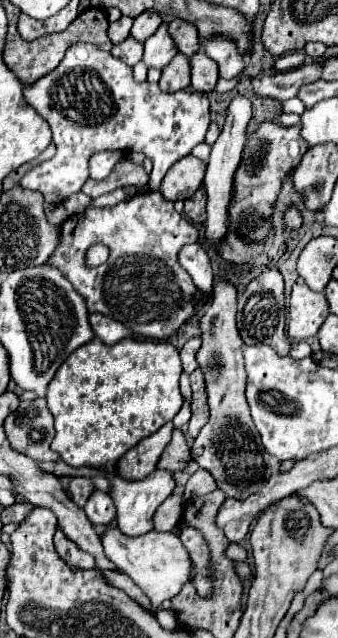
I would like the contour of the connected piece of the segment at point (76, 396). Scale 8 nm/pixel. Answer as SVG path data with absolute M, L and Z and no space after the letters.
M93 339L81 345L69 355L69 359L65 359L47 387L47 407L55 417L55 439L51 449L57 451L71 467L91 465L103 467L107 471L115 469L113 465L121 455L125 455L131 447L155 433L179 413L183 405L183 395L179 393L181 373L183 367L179 351L171 343L123 339L115 345L105 345L101 339Z

